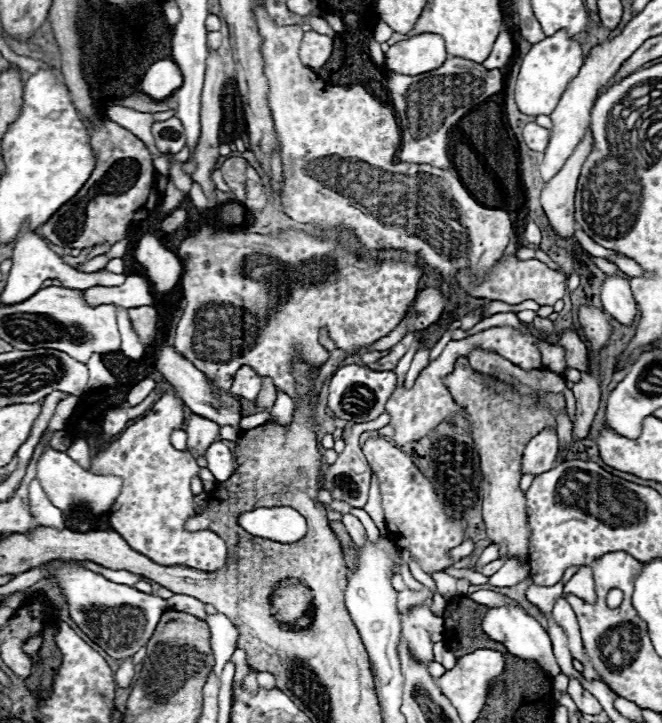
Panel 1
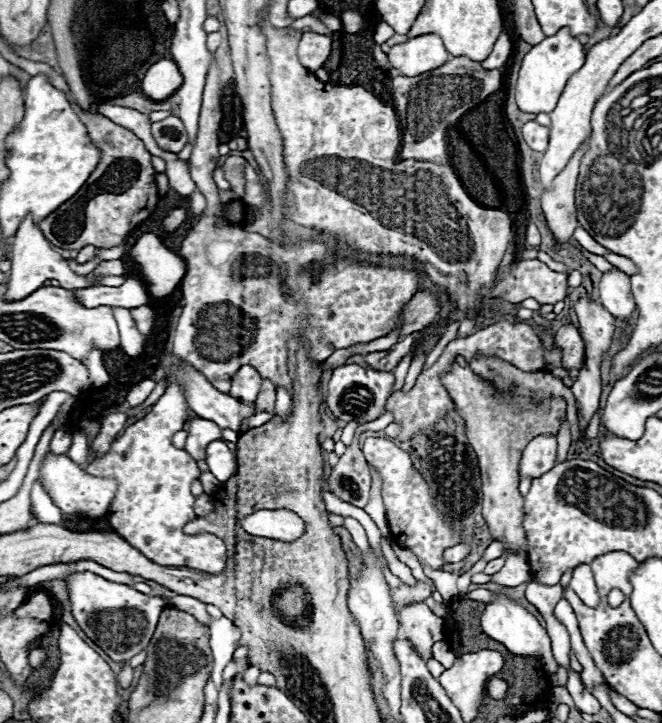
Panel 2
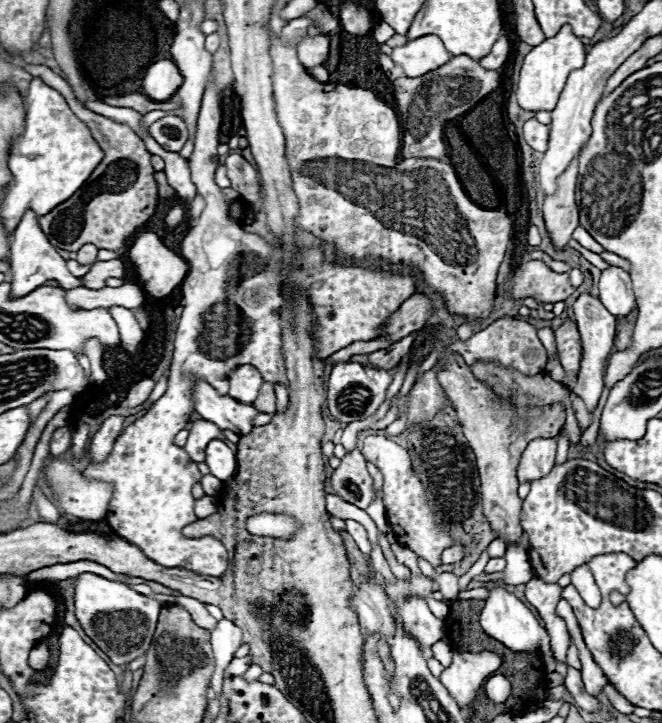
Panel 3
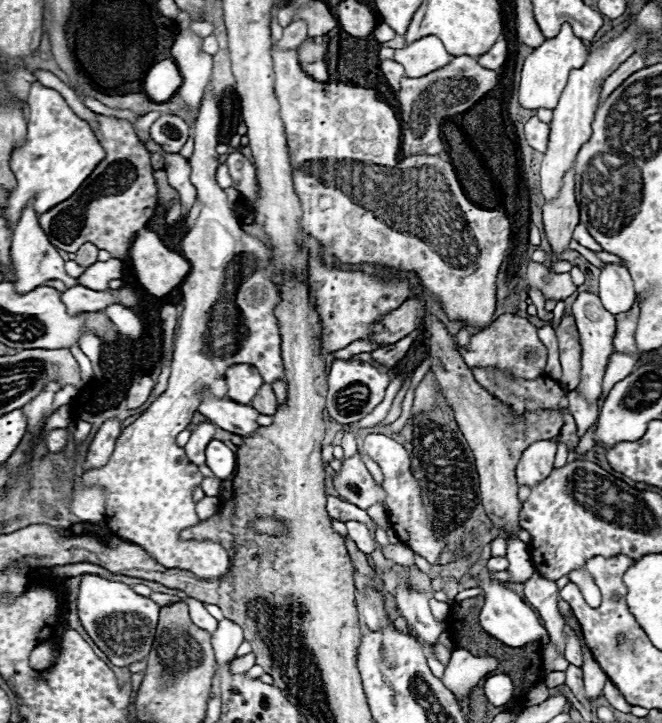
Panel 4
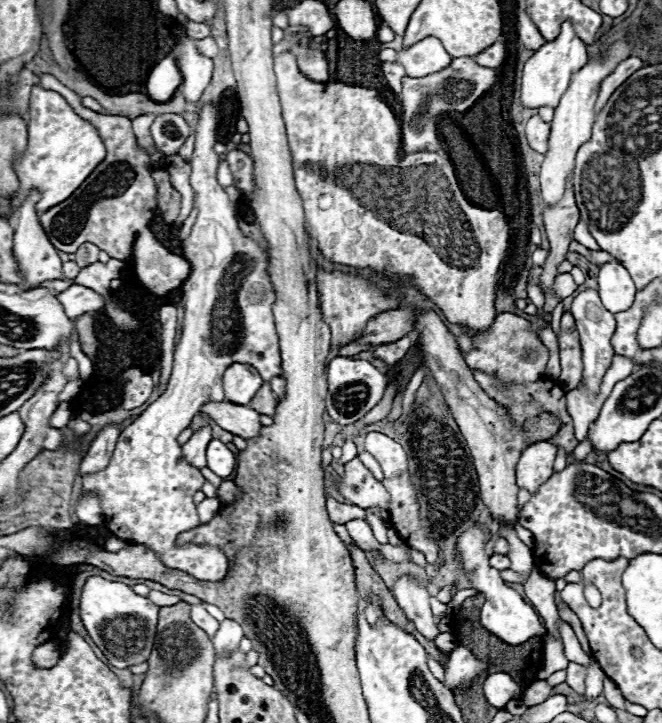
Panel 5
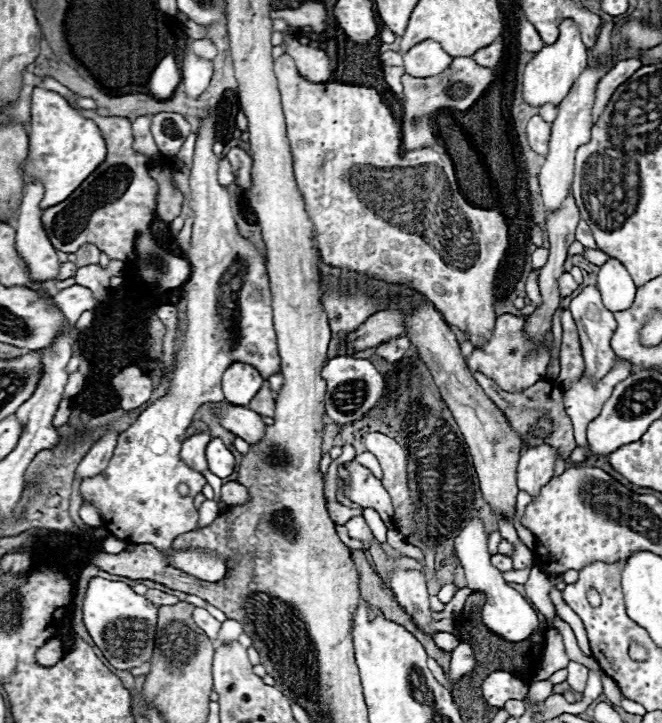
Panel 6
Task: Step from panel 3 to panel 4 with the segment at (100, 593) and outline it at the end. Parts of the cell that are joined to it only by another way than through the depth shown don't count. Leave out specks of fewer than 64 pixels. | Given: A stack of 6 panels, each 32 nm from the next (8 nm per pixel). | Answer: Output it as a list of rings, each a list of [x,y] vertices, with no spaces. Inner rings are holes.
[[[86,574],[78,594],[78,616],[94,644],[108,656],[114,666],[130,666],[148,656],[158,624],[160,606],[150,598],[136,594],[122,582],[112,582],[96,574]]]

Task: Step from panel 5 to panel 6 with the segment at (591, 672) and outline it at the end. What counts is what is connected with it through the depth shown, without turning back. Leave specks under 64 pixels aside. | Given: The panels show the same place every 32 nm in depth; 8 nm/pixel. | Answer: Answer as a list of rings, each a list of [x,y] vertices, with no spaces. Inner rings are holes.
[[[590,672],[588,676],[588,684],[586,684],[586,690],[584,690],[584,706],[588,706],[590,702],[594,702],[600,694],[602,694],[602,684],[600,684],[600,676],[602,672]]]

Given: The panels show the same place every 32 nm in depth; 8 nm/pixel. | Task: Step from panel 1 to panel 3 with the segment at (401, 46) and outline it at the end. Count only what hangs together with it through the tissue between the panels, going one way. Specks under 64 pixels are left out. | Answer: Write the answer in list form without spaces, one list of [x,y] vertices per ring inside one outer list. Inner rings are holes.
[[[422,36],[406,42],[400,48],[394,48],[390,56],[398,66],[404,68],[406,76],[416,78],[424,76],[440,66],[444,66],[452,56],[446,52],[442,40],[438,36]]]

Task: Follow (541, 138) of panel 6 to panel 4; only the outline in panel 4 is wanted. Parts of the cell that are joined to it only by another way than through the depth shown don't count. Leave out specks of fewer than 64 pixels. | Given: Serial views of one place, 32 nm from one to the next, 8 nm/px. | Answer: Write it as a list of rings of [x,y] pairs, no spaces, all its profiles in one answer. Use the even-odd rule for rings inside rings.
[[[532,116],[532,118],[526,122],[524,132],[526,132],[528,144],[530,144],[534,150],[546,152],[546,146],[548,146],[548,124],[540,122],[538,116]]]

